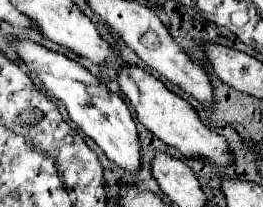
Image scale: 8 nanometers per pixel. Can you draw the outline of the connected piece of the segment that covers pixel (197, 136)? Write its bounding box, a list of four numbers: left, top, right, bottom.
[116,66,232,164]

